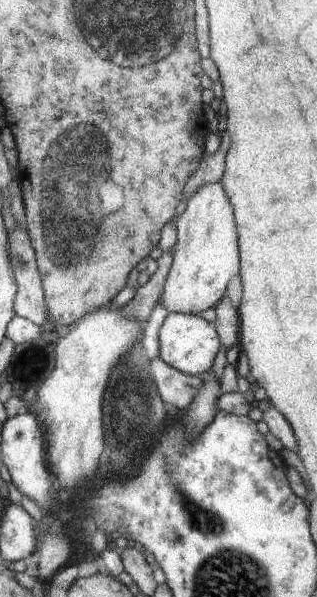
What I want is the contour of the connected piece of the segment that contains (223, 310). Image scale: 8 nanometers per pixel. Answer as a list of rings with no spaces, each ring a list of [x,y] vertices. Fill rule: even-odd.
[[[227,292],[215,307],[216,320],[213,323],[219,342],[228,351],[230,347],[239,347],[240,318],[236,307],[227,296]]]

